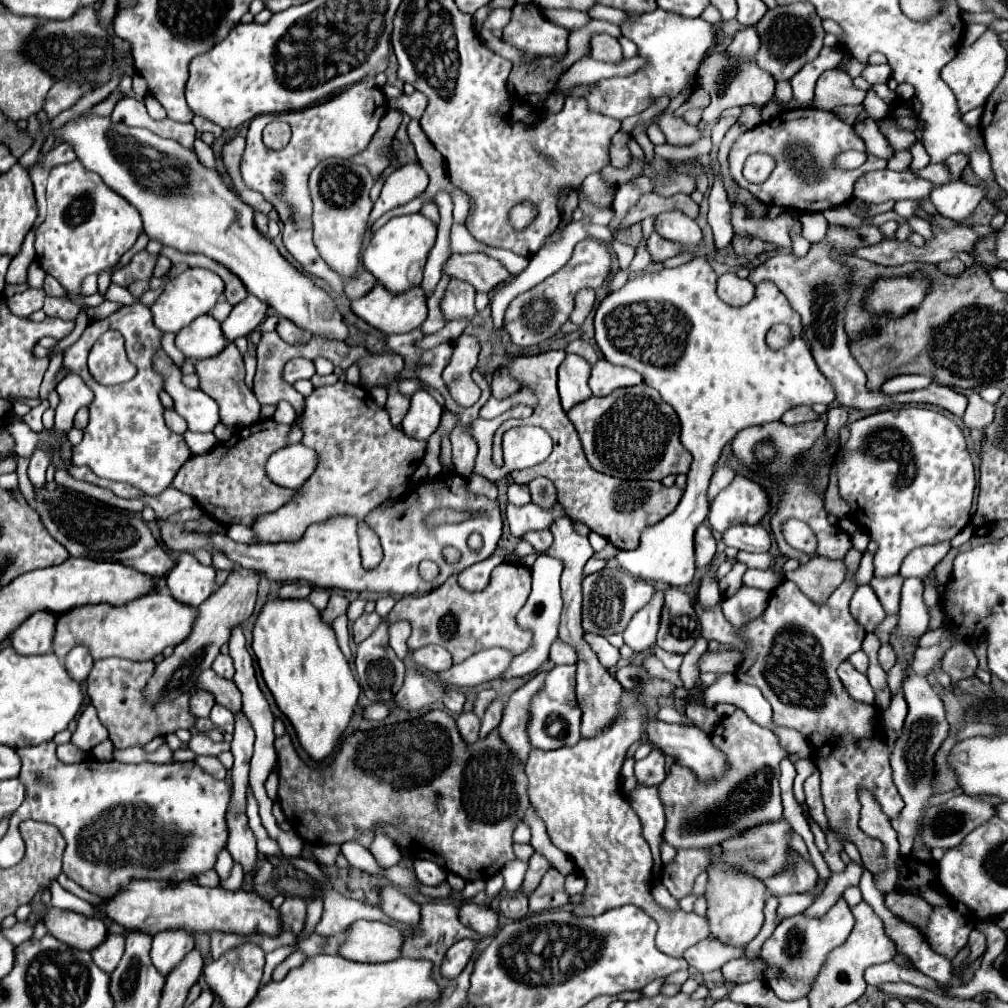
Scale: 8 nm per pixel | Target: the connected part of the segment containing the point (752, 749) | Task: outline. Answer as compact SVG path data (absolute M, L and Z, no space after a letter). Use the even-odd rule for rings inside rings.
M736 709L736 713L724 717L716 725L712 733L712 745L728 757L728 769L720 779L716 777L710 781L700 781L692 773L692 769L688 771L684 765L674 763L664 783L660 783L658 791L666 813L664 839L674 849L712 847L752 827L782 819L782 799L772 795L778 795L780 791L778 763L782 761L782 757L786 757L786 753L778 745L776 735L760 727L758 723L752 723L752 719L744 715L744 711ZM754 793L762 797L754 797Z

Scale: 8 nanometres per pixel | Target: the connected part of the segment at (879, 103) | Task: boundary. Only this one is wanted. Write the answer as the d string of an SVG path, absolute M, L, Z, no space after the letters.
M868 91L866 99L864 99L864 109L872 119L880 119L880 117L884 117L884 111L888 111L888 105L874 91Z

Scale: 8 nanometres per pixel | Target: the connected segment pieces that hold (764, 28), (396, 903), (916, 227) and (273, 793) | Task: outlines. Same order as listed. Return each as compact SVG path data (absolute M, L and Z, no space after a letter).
M796 3L788 7L778 5L776 9L770 9L764 19L760 19L756 29L762 41L760 51L756 53L756 63L764 67L764 71L770 71L776 81L792 79L792 75L796 75L796 71L800 71L808 61L816 59L826 35L820 17L810 3Z
M386 887L382 891L382 903L380 903L380 909L392 917L392 919L398 919L400 923L408 923L408 925L418 925L420 921L420 905L414 903L410 897L402 895L400 891L392 889L392 887Z
M908 217L908 225L912 227L912 231L916 231L916 233L920 233L924 239L930 239L930 225L928 225L928 221L924 221L924 219L920 219L920 217Z
M273 772L269 775L265 783L266 793L272 801L276 801L278 799L278 787L279 777L277 773Z

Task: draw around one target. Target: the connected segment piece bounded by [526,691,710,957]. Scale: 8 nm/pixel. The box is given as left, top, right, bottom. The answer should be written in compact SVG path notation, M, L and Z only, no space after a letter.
M632 693L622 695L622 717L612 723L606 731L596 735L594 739L580 739L574 747L562 747L556 751L540 751L532 749L530 759L526 763L526 777L528 777L528 799L536 807L536 813L544 819L550 841L564 851L578 871L586 879L586 889L582 893L580 905L574 907L572 915L576 917L594 917L608 909L620 907L620 905L636 905L644 909L656 923L656 947L660 947L662 953L670 957L682 957L682 953L692 947L694 943L706 939L710 935L706 917L700 917L696 913L684 913L684 911L668 911L662 905L658 905L652 897L652 855L646 839L642 837L642 823L638 815L632 811L630 803L620 791L620 767L626 759L626 753L632 743L640 741L644 735L644 721L646 721L646 709L636 705L636 697Z

